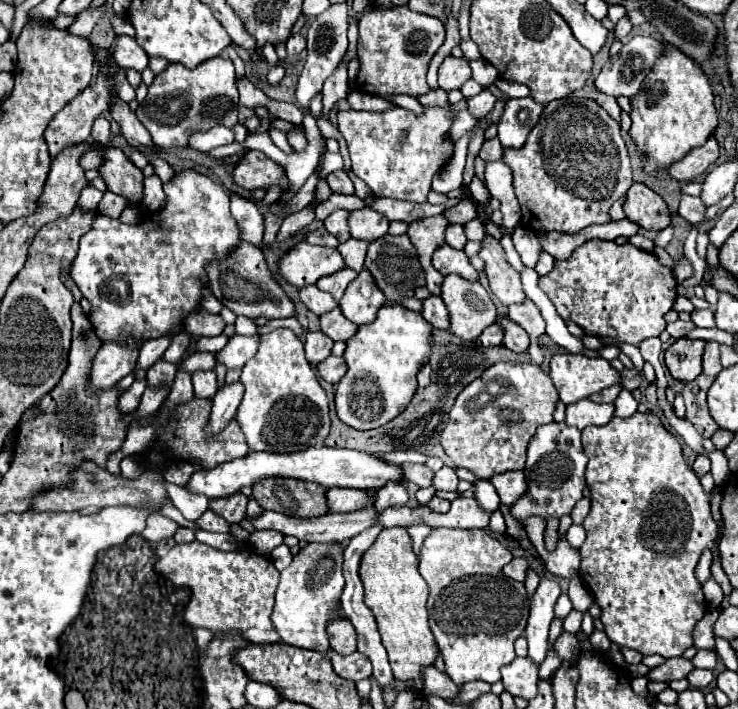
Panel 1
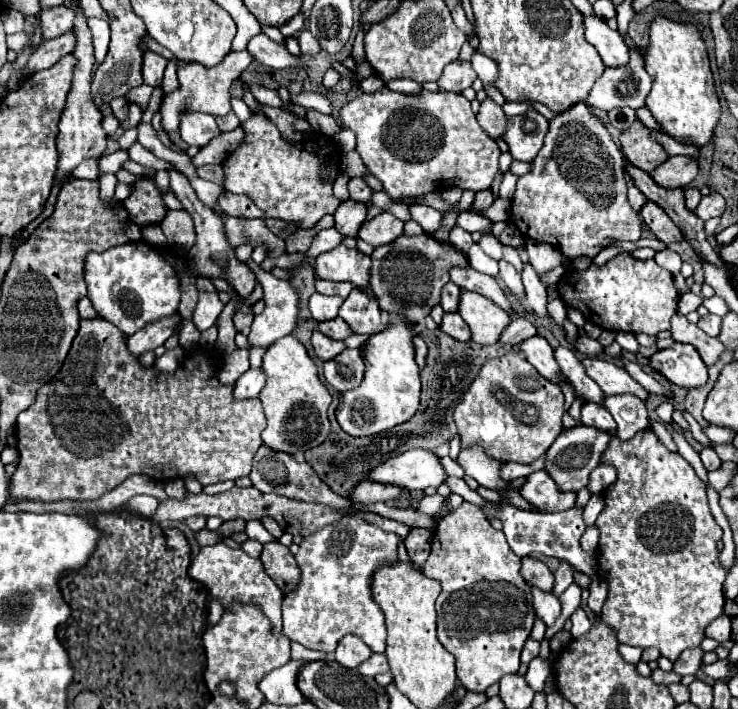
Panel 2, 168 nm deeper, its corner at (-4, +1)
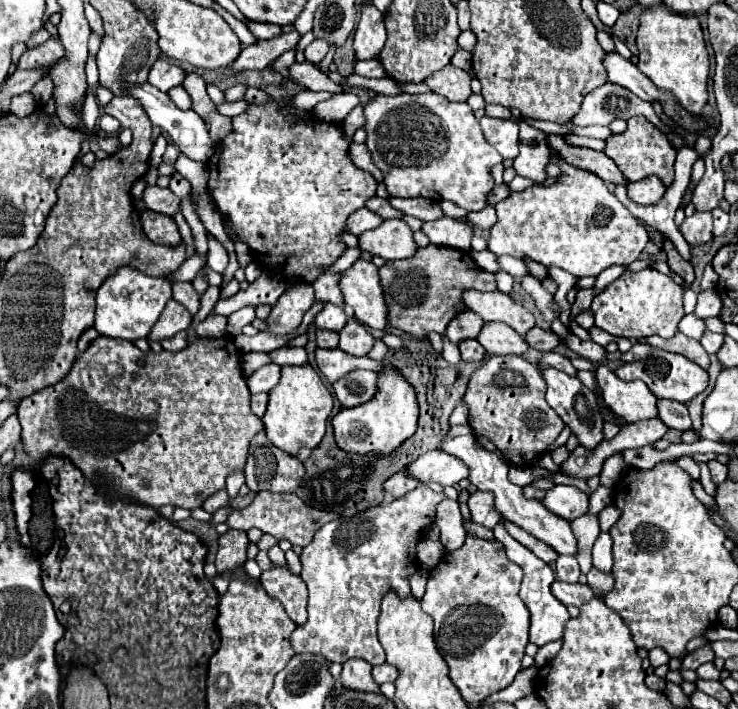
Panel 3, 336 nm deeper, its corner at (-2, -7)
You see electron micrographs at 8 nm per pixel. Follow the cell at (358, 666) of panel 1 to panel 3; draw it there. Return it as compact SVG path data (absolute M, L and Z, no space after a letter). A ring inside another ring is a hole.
M383 663L383 665L375 665L373 667L373 679L381 685L381 683L387 683L387 681L395 681L399 677L399 669L395 669L393 665L389 663Z

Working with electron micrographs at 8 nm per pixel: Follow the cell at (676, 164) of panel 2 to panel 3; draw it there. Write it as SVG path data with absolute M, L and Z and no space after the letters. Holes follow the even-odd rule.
M645 177L643 181L627 185L627 197L639 205L653 205L665 195L663 183L657 177Z

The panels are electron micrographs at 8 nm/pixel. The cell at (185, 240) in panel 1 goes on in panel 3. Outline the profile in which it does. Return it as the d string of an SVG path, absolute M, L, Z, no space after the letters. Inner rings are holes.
M123 267L113 277L109 277L97 293L95 329L99 331L99 335L127 339L127 341L147 337L171 297L173 293L169 279L147 277L145 273Z

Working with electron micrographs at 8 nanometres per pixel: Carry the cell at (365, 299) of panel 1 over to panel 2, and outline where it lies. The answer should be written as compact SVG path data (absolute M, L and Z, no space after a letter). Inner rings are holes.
M353 289L339 309L339 317L359 335L373 335L383 329L377 297L363 289Z

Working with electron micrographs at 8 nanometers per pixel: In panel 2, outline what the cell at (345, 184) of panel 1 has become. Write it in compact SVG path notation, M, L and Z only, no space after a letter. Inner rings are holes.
M353 177L353 179L349 179L349 195L351 195L351 199L355 199L355 201L361 201L361 203L367 203L369 201L369 197L371 197L371 189L369 189L369 185L361 179L361 177Z

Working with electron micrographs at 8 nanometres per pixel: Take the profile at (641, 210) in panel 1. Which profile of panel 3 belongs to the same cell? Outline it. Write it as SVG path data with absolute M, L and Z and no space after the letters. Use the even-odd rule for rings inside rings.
M663 241L663 249L665 249L665 253L667 253L667 257L669 257L669 267L671 267L671 271L673 273L677 273L683 281L685 281L685 287L691 287L691 283L695 281L695 273L693 273L693 267L691 267L691 263L687 263L677 251L675 251L675 247L673 247L673 243L671 241Z

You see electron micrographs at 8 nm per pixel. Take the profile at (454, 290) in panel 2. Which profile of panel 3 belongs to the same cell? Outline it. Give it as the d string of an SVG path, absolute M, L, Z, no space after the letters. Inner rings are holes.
M473 311L459 313L459 317L455 317L455 321L451 321L451 325L447 327L447 339L453 345L459 345L463 339L477 339L483 325L485 321Z

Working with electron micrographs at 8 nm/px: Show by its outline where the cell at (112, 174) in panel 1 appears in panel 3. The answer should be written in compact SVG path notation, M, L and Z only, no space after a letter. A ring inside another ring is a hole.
M143 211L141 213L141 225L145 235L159 245L167 245L167 247L177 247L181 243L181 235L177 229L177 223L171 217L165 217L161 213L155 211Z

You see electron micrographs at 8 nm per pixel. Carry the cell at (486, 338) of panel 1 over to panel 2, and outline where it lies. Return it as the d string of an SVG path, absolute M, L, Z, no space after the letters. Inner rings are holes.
M515 319L503 329L503 333L499 337L499 343L503 343L503 345L517 345L517 343L521 343L527 337L533 337L535 333L537 333L537 329L535 329L535 325L531 321Z

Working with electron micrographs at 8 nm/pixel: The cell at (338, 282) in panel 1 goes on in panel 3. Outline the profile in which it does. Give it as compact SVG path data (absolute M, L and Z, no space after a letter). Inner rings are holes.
M323 273L323 277L319 277L319 281L315 281L313 289L315 289L315 297L319 301L327 301L333 305L343 305L343 295L339 289L339 279L341 273Z

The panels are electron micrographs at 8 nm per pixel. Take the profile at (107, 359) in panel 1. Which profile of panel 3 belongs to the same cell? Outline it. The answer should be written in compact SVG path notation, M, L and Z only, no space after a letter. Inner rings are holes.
M171 299L147 339L149 341L163 341L167 337L173 337L175 333L187 329L189 323L191 323L191 319L193 319L193 315L181 303L177 303L175 299Z

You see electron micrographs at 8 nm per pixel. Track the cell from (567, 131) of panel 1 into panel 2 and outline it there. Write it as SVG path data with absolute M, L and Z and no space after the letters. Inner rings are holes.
M575 103L549 121L545 143L531 161L531 171L517 181L517 191L511 203L511 219L525 237L555 245L571 259L579 255L595 257L609 241L637 241L641 237L643 221L631 211L627 201L625 155L611 139L605 123L585 103Z

